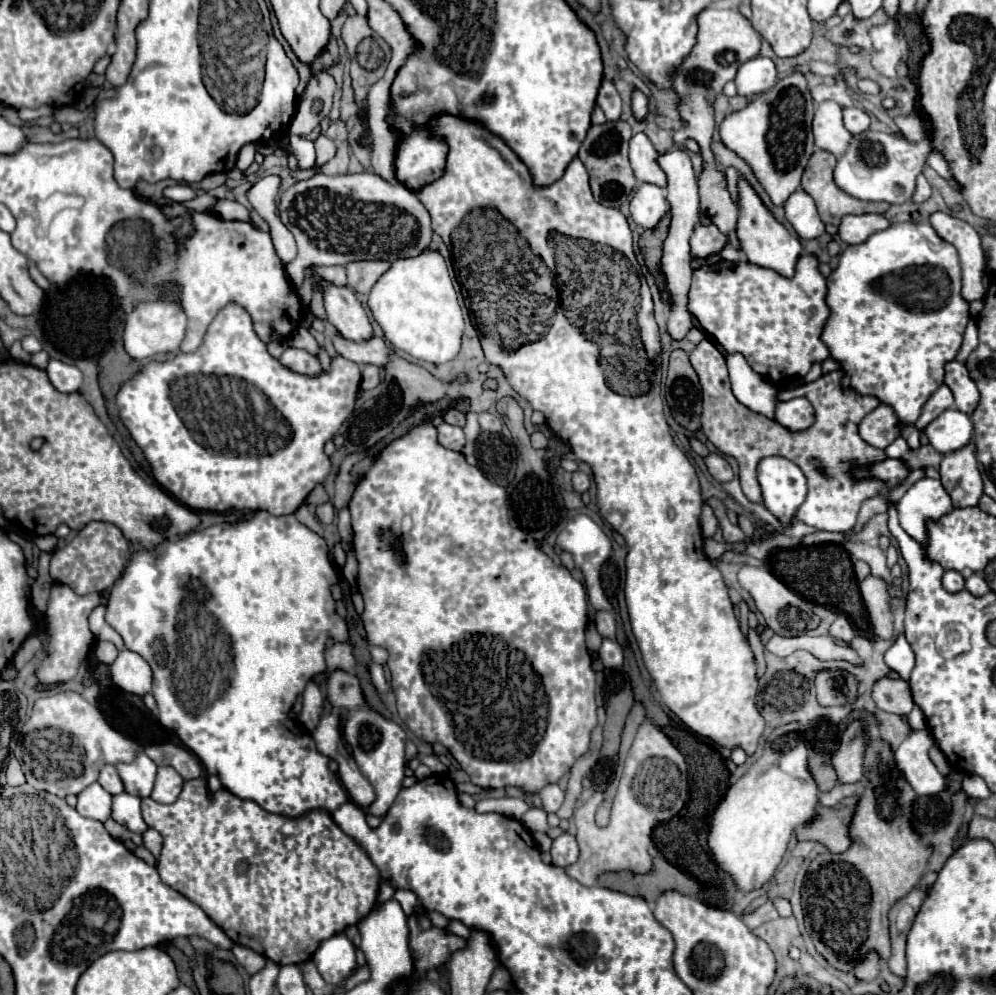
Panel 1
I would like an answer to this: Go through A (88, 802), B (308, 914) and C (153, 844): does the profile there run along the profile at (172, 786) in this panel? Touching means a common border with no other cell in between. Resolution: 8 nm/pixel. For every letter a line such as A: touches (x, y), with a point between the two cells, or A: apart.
A: apart
B: touches (170, 802)
C: apart

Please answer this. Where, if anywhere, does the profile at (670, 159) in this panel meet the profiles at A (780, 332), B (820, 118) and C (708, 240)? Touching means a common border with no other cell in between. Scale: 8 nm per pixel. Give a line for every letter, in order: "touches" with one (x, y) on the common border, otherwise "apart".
A: touches (688, 299)
B: apart
C: touches (689, 241)

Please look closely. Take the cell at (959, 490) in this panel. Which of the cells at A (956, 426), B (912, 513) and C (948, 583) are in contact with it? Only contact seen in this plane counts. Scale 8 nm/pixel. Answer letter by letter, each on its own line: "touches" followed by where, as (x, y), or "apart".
A: touches (957, 449)
B: touches (947, 492)
C: apart

